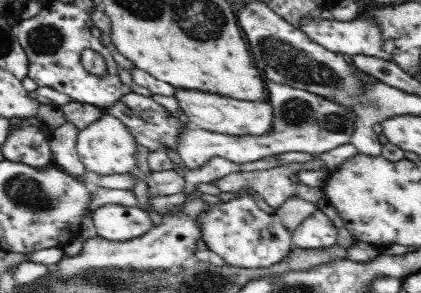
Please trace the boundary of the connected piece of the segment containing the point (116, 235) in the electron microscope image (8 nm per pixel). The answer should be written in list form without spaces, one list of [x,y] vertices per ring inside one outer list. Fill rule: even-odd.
[[[106,204],[91,214],[97,234],[110,241],[128,241],[152,225],[149,215],[138,206]]]

